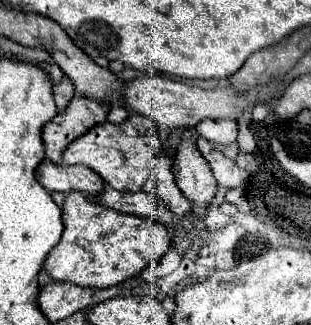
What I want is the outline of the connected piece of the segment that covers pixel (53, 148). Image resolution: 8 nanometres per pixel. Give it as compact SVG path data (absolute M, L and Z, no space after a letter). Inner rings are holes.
M77 94L63 112L43 126L43 142L47 158L55 164L61 164L63 150L79 136L89 132L93 126L107 120L109 104L93 98L81 98ZM79 96L79 98L77 98Z

